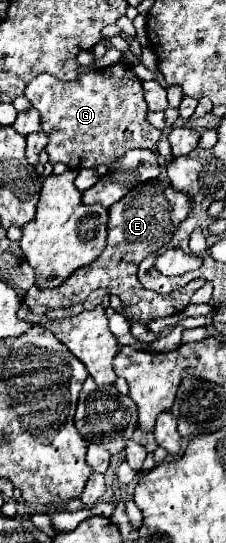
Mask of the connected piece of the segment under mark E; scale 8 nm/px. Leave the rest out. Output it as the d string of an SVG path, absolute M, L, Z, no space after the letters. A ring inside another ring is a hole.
M149 180L135 186L131 192L127 192L127 196L123 196L119 202L115 202L109 208L109 224L107 224L109 240L99 260L95 260L87 268L79 268L79 272L75 272L75 276L65 280L59 288L39 290L37 286L33 286L25 294L25 304L29 308L37 304L43 304L49 308L65 308L75 302L83 302L91 290L103 288L107 294L115 294L121 298L125 308L123 316L127 320L139 320L145 324L151 318L163 318L163 316L181 312L189 304L191 294L199 290L206 281L196 279L171 294L157 294L139 284L137 266L139 266L139 260L143 260L143 256L149 256L151 250L159 250L167 244L167 240L171 240L175 228L187 218L189 212L191 212L191 198L185 192L171 188L167 182Z

